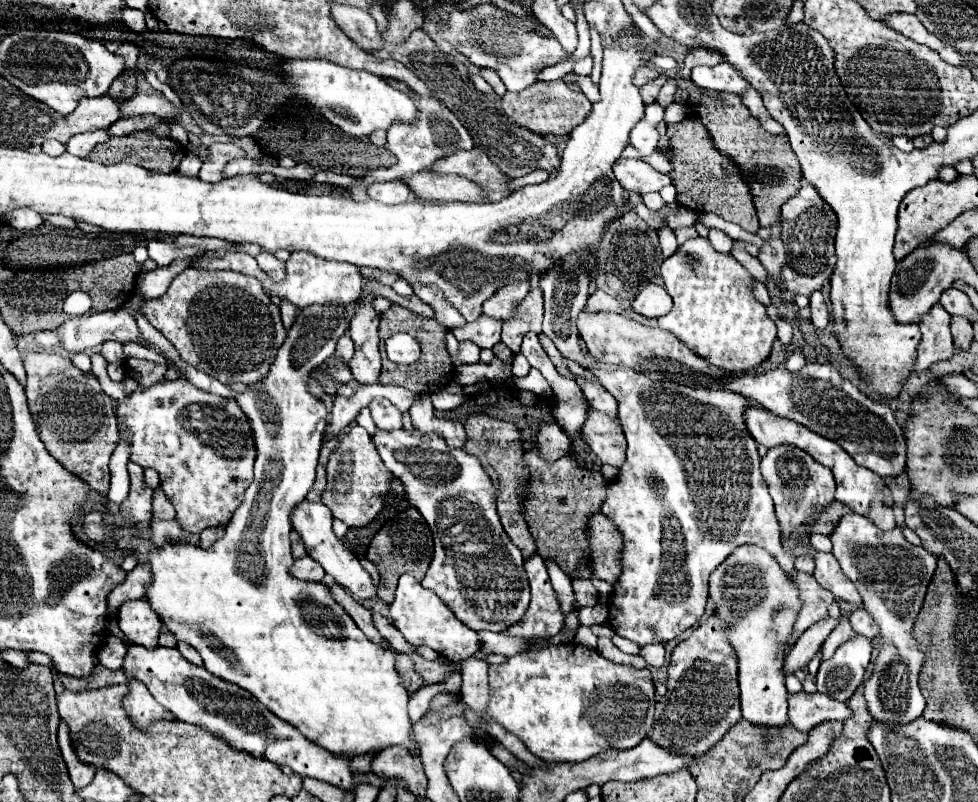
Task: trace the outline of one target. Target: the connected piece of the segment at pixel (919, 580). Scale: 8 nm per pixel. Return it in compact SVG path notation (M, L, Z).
M854 512L844 516L844 520L840 520L840 524L832 532L830 540L834 544L834 550L832 550L834 558L838 560L844 574L856 584L856 588L858 588L862 600L864 600L866 610L880 624L880 634L878 636L886 640L880 654L878 654L876 670L874 670L872 678L868 680L868 684L864 688L868 710L870 710L872 718L884 720L884 722L890 722L890 724L896 724L896 722L902 724L902 722L916 720L916 718L922 716L924 706L926 706L926 700L924 700L924 696L918 688L918 672L924 664L924 652L920 652L916 648L916 642L914 642L914 636L910 634L910 630L912 630L912 624L914 624L914 620L920 612L920 606L924 602L926 588L928 588L930 578L934 574L934 568L936 568L936 560L930 552L924 552L922 546L908 544L906 538L902 536L902 530L894 528L894 530L884 532L884 530L876 528L866 516L860 516L860 514L854 514Z

